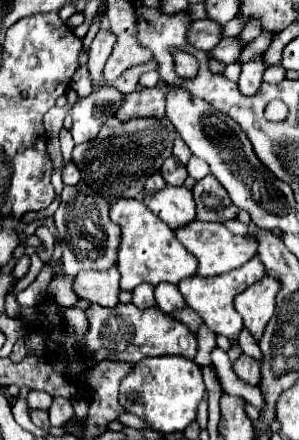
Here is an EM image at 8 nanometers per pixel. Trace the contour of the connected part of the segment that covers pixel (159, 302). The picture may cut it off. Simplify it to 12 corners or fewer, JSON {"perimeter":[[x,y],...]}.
{"perimeter":[[168,282],[154,288],[156,306],[166,314],[186,306],[176,284]]}

